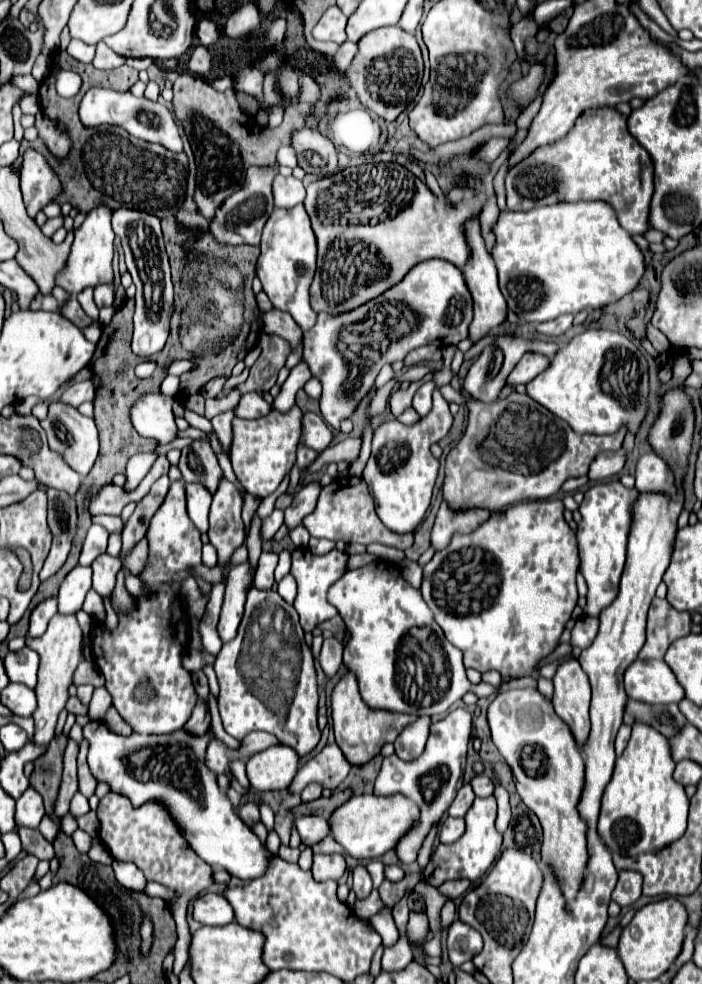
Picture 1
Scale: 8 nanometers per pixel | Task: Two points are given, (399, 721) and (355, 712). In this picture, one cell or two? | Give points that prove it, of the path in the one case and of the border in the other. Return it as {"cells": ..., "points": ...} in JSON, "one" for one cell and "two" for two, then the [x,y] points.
{"cells":"one","points":[[376,721]]}

